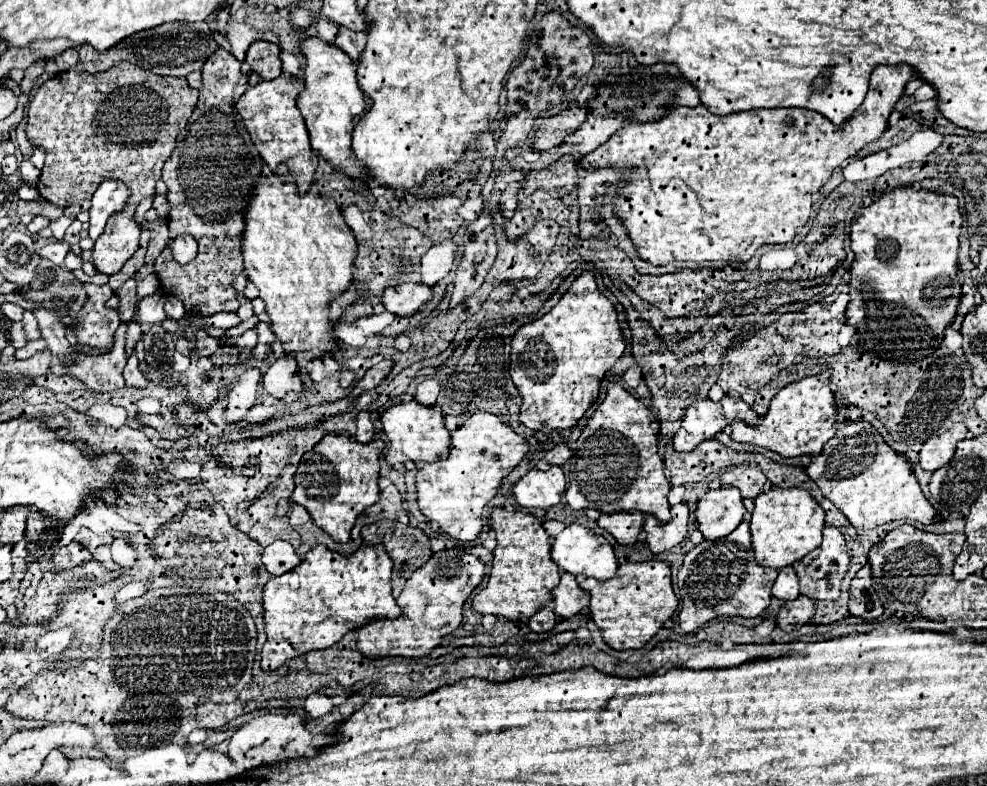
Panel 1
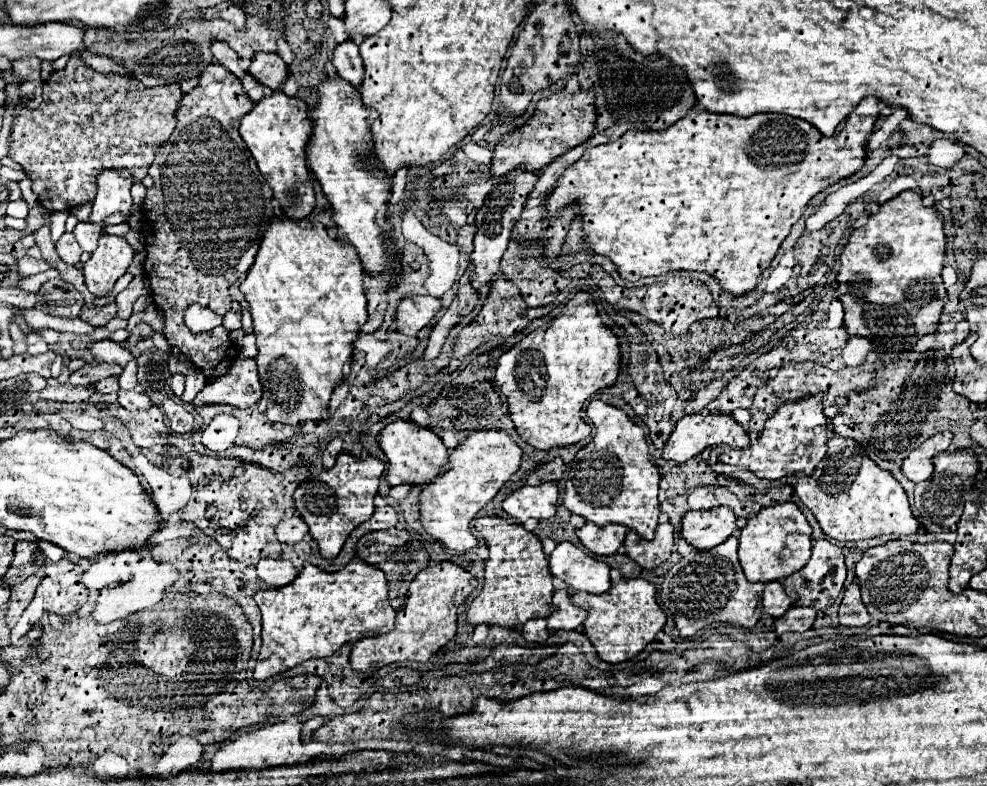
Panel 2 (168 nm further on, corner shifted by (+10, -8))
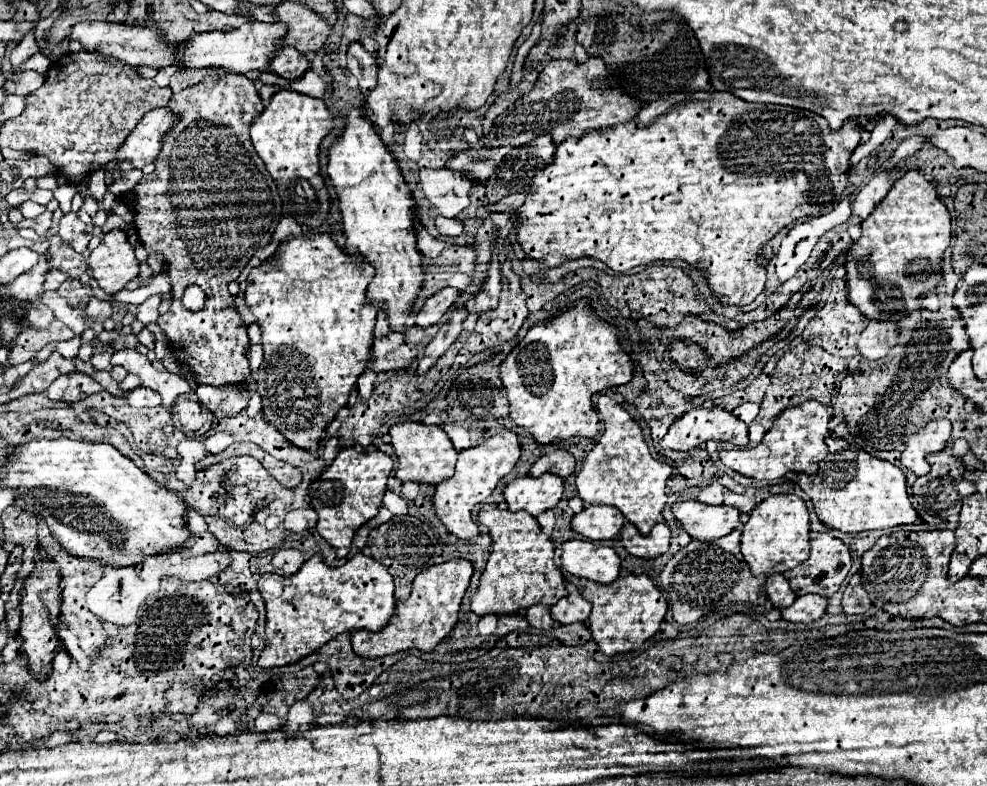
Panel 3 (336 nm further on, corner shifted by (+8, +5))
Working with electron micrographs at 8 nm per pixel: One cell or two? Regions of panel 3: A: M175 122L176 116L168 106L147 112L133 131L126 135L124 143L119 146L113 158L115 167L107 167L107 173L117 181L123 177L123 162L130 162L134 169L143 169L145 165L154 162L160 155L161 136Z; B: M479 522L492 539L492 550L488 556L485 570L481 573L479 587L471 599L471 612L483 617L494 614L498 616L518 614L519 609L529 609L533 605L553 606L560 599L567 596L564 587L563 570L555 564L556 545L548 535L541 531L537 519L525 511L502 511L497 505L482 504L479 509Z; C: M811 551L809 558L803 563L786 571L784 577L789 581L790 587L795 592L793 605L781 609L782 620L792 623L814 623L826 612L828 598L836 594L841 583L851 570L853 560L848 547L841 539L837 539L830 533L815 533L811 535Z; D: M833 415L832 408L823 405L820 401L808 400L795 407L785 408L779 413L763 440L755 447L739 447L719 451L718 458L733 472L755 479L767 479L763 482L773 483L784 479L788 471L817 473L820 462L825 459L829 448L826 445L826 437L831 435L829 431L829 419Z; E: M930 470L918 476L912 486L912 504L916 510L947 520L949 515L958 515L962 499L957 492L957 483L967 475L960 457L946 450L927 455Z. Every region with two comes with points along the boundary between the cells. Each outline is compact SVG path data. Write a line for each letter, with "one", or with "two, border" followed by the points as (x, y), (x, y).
A: one
B: one
C: two, border (796, 596), (815, 593), (827, 598)
D: one
E: one

